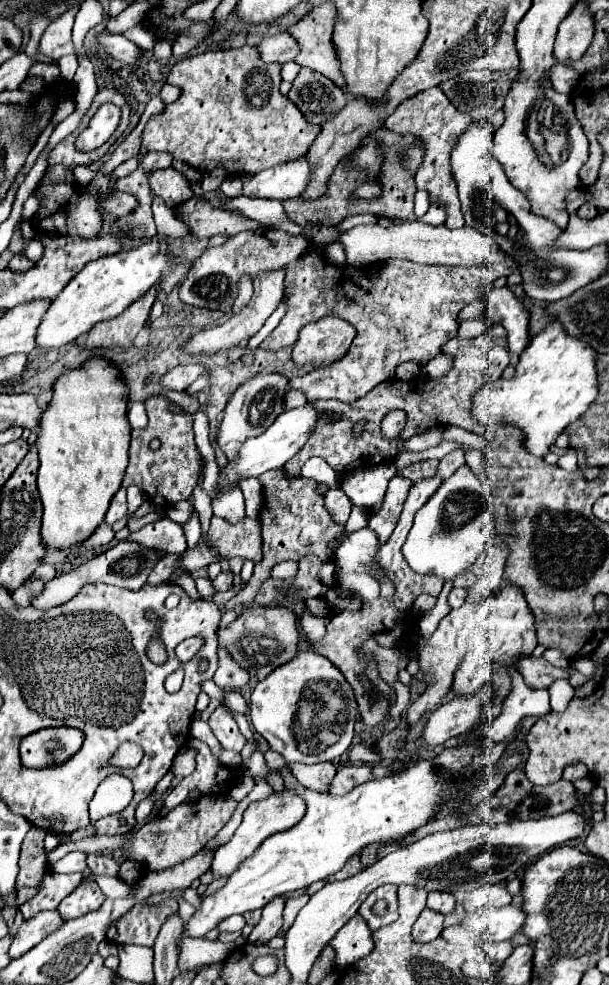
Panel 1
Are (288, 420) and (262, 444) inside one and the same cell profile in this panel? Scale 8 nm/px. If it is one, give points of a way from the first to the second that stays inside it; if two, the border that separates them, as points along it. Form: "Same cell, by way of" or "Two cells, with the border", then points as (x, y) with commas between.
Same cell, by way of (275, 433)

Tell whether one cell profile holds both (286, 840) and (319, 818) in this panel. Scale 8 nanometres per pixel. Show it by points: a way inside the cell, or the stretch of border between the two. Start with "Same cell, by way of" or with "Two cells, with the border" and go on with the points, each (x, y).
Same cell, by way of (304, 829)

